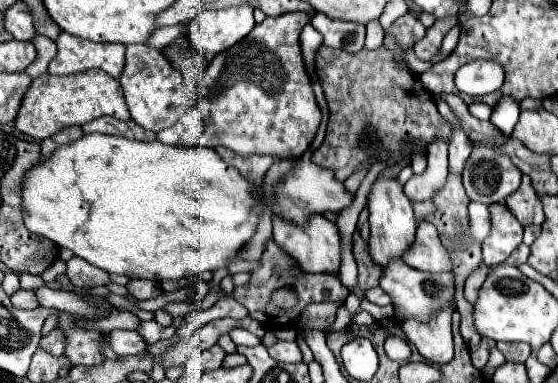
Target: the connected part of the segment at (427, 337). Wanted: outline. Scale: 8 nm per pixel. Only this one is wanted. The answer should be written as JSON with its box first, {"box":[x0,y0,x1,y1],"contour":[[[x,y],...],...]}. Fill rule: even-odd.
{"box":[404,305,454,363],"contour":[[[454,305],[448,311],[438,311],[428,323],[406,321],[404,333],[406,339],[418,349],[418,353],[432,361],[432,363],[448,363],[454,355],[452,345],[452,331],[450,331],[450,317]]]}

